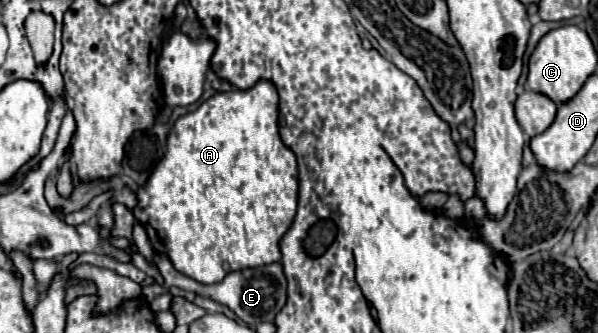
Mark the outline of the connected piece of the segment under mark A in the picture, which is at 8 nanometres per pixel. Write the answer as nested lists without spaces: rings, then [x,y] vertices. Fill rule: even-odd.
[[[259,80],[253,88],[247,90],[231,90],[231,92],[217,92],[215,96],[211,96],[209,100],[205,100],[195,112],[189,112],[185,116],[181,116],[169,138],[167,138],[167,154],[163,156],[163,160],[157,164],[157,168],[153,170],[153,174],[149,176],[145,188],[137,190],[137,198],[139,204],[137,208],[133,208],[135,218],[145,226],[147,234],[149,234],[149,242],[153,244],[153,248],[157,252],[163,252],[171,258],[173,266],[201,282],[201,284],[215,284],[221,282],[229,272],[233,270],[243,270],[243,268],[255,268],[255,266],[263,266],[263,264],[271,264],[271,262],[279,262],[281,260],[281,250],[279,250],[279,240],[281,236],[289,230],[293,218],[295,218],[295,208],[298,206],[298,165],[295,154],[283,146],[283,140],[279,138],[279,96],[277,96],[277,88],[273,82],[267,80]]]

